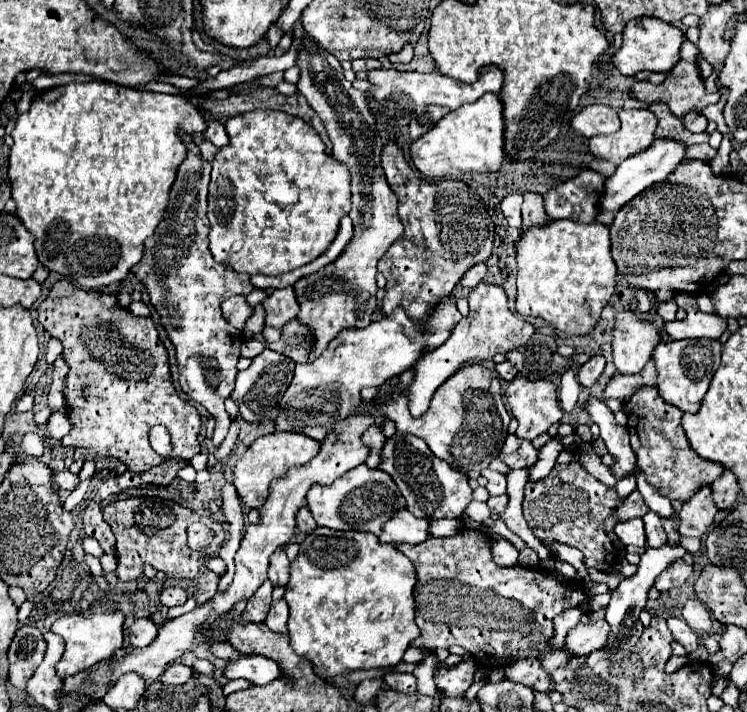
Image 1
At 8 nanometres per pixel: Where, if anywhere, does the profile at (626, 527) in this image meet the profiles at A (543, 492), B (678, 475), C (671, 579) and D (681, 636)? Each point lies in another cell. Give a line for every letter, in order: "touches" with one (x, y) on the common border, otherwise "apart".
A: touches (630, 518)
B: apart
C: apart
D: apart

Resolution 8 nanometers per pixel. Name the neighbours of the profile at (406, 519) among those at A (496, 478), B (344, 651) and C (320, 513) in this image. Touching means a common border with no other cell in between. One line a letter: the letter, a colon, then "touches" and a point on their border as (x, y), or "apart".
A: apart
B: touches (384, 542)
C: touches (390, 518)

